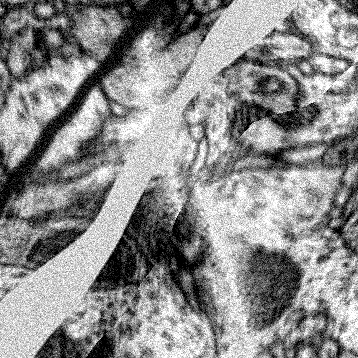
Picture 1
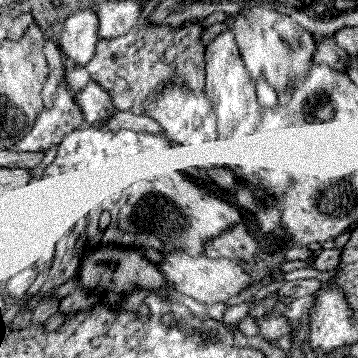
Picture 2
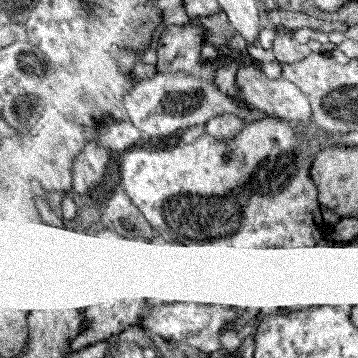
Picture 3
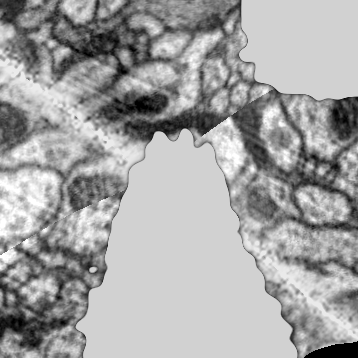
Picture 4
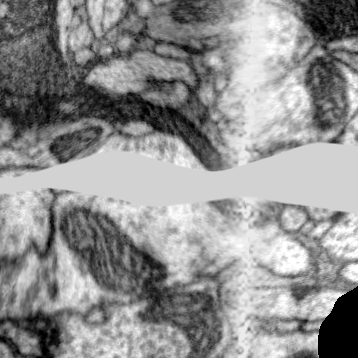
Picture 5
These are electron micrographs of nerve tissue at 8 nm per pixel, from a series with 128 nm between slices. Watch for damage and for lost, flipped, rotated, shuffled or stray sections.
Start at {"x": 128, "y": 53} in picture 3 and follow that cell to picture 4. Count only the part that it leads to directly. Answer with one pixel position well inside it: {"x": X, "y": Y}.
{"x": 163, "y": 93}

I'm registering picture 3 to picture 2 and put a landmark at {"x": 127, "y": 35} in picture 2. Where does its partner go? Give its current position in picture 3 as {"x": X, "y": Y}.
{"x": 205, "y": 16}

